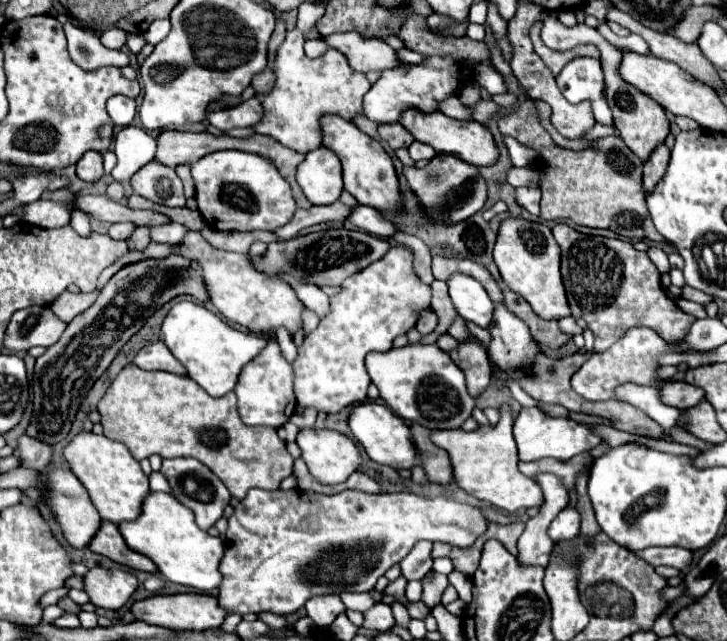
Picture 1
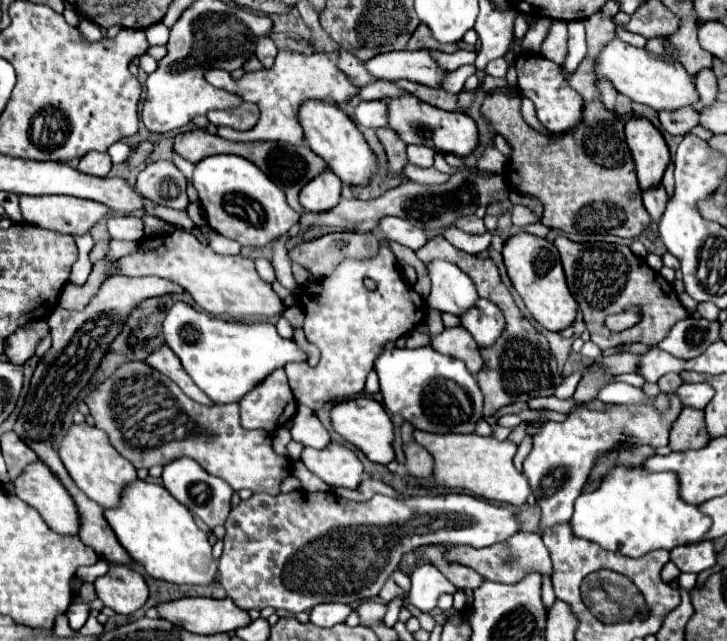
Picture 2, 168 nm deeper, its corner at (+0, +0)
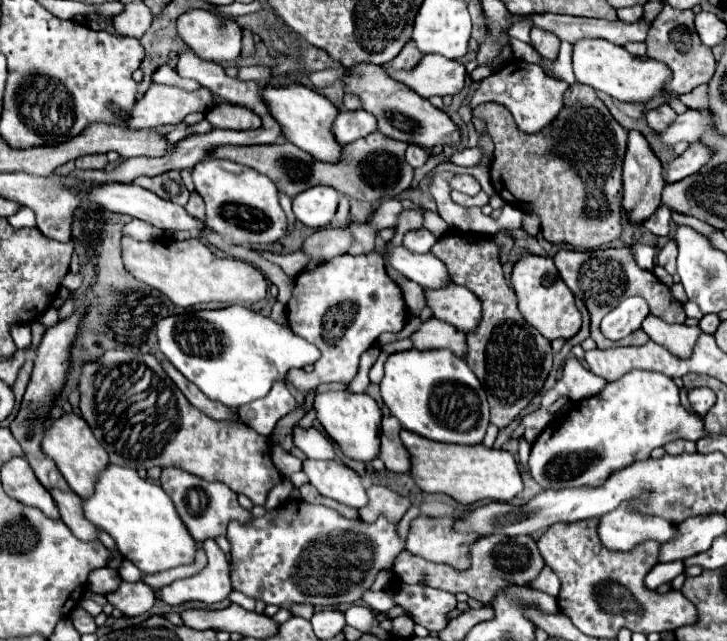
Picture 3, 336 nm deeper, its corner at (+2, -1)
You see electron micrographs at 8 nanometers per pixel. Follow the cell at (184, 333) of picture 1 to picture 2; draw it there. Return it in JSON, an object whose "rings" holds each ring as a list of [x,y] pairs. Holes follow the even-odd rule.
{"rings":[[[175,303],[163,321],[165,343],[181,359],[183,369],[213,403],[241,401],[265,381],[271,371],[291,361],[307,361],[307,353],[289,339],[283,339],[271,321],[235,321],[197,311],[187,303]]]}

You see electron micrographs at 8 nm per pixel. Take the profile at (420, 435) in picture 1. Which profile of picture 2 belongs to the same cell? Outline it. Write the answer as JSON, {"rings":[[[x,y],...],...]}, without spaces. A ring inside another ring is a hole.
{"rings":[[[403,421],[401,427],[399,427],[399,433],[401,433],[401,439],[403,439],[405,469],[413,477],[431,477],[433,459],[431,459],[431,455],[423,447],[419,447],[419,443],[415,443],[415,439],[411,439],[411,435],[413,435],[411,423]]]}

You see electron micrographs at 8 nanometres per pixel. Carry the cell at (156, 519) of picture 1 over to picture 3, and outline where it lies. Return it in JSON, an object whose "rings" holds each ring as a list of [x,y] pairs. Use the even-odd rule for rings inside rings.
{"rings":[[[109,464],[99,474],[95,494],[83,502],[85,518],[105,530],[117,544],[121,556],[133,562],[143,574],[157,574],[169,568],[195,562],[197,542],[189,536],[189,528],[177,516],[173,500],[159,484],[139,478],[133,468]]]}

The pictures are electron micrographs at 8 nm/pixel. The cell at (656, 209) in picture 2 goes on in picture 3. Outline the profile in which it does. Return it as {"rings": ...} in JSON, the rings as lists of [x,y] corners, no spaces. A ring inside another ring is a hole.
{"rings":[[[661,204],[657,208],[657,212],[643,222],[643,226],[649,232],[653,232],[655,236],[667,236],[669,234],[669,222],[671,222],[671,212]]]}

